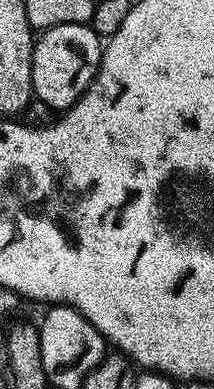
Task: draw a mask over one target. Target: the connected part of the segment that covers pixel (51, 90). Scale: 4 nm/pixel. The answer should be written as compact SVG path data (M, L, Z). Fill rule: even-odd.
M58 24L54 28L43 31L35 39L32 47L32 92L34 97L42 100L42 104L50 104L53 112L69 110L83 96L89 84L94 80L96 70L100 67L102 39L93 32L88 24Z

